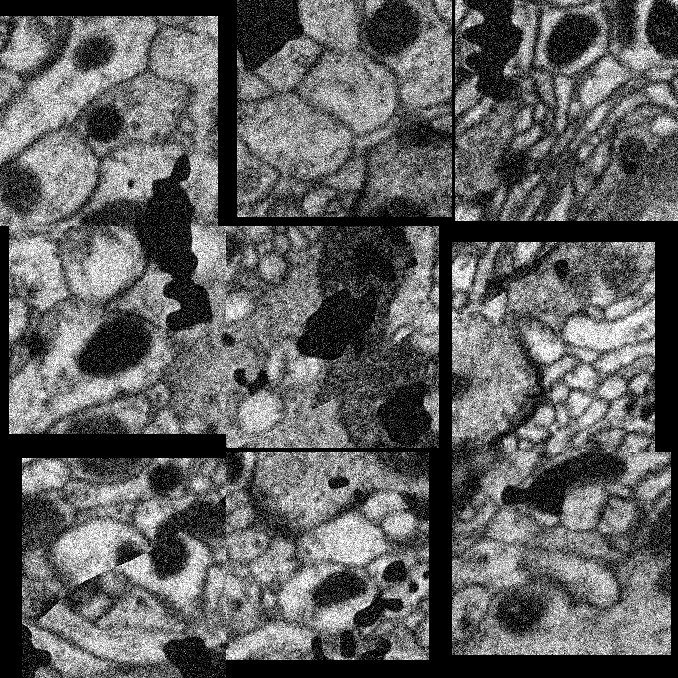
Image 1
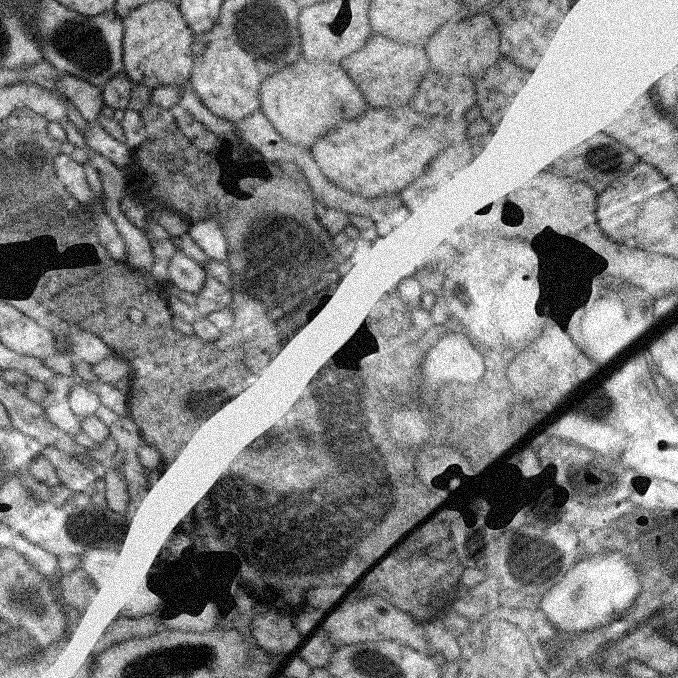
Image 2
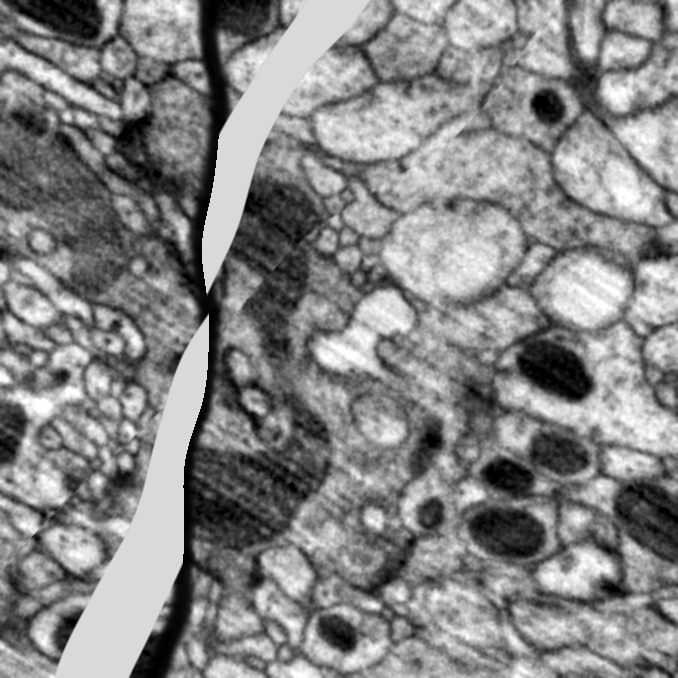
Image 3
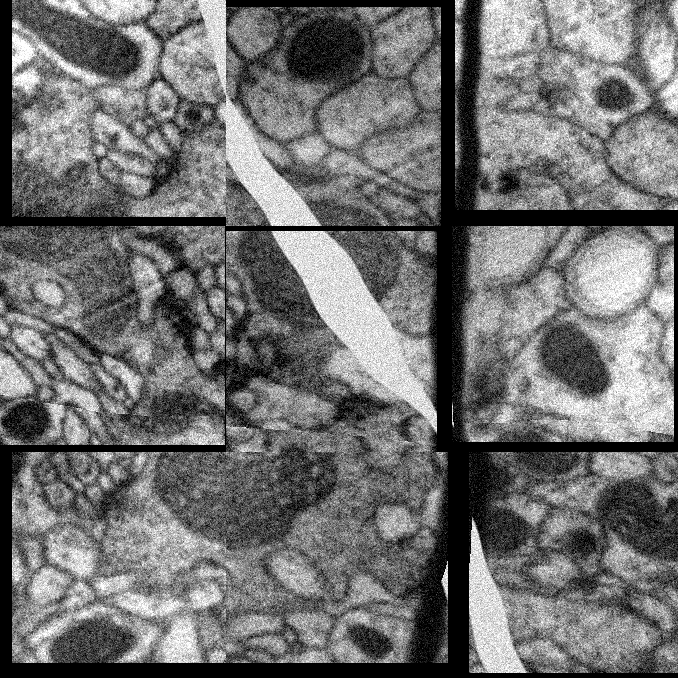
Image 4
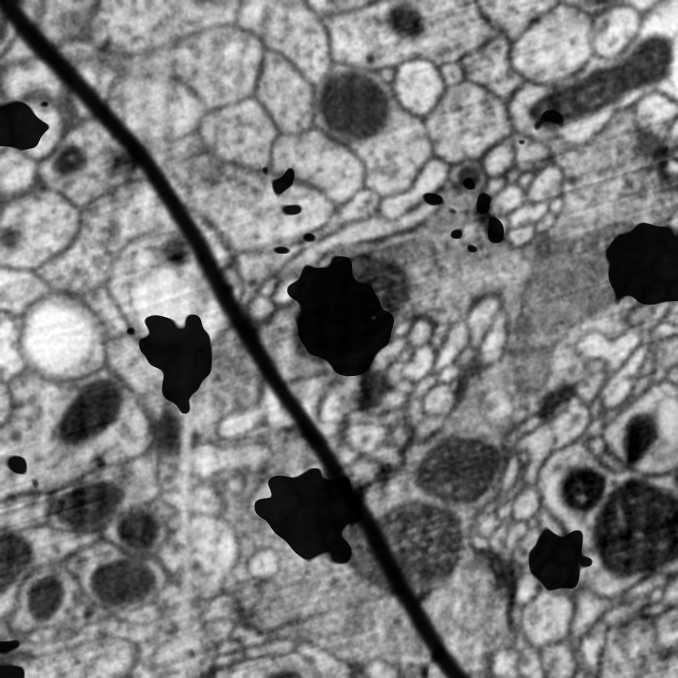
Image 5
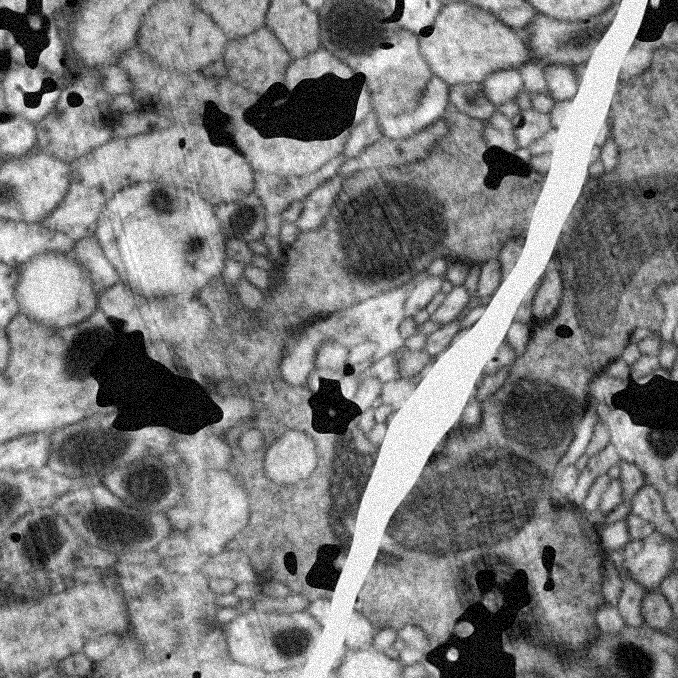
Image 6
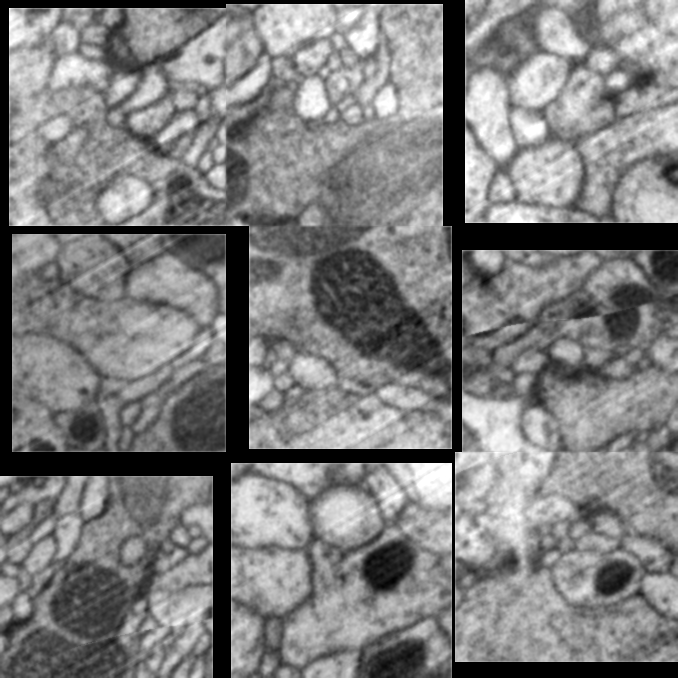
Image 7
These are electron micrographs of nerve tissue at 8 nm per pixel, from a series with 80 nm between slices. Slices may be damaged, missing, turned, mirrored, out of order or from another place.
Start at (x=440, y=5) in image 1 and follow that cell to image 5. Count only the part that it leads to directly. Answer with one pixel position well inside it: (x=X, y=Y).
(x=420, y=86)

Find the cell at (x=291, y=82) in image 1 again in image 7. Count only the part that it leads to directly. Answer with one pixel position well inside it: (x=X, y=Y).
(x=97, y=269)

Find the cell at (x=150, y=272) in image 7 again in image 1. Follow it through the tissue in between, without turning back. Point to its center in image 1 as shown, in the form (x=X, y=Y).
(x=364, y=95)

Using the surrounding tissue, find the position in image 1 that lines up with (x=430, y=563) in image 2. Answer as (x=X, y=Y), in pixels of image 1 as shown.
(x=280, y=482)

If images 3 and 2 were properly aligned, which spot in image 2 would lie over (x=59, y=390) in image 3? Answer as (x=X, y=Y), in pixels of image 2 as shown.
(x=47, y=418)

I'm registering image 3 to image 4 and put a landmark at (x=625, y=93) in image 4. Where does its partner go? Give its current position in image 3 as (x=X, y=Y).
(x=563, y=102)

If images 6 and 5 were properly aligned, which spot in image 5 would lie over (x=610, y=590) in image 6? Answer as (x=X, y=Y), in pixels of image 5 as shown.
(x=520, y=645)

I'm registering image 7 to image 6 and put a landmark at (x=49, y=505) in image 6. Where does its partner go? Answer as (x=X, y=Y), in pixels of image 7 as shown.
(x=589, y=290)

